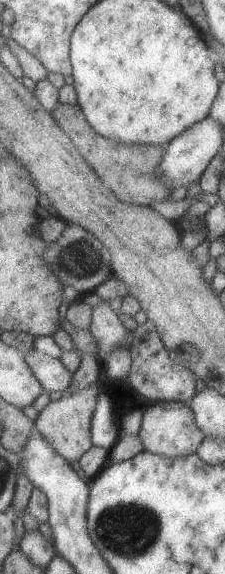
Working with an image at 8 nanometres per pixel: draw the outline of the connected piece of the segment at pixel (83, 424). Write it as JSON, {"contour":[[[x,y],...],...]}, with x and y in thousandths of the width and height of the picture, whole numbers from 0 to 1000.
{"contour":[[[400,674],[329,685],[289,688],[258,697],[218,700],[213,706],[173,720],[160,730],[160,747],[196,758],[196,765],[249,780],[253,789],[302,800],[311,807],[351,800],[409,779],[413,770],[413,733],[431,714],[436,674]]]}

